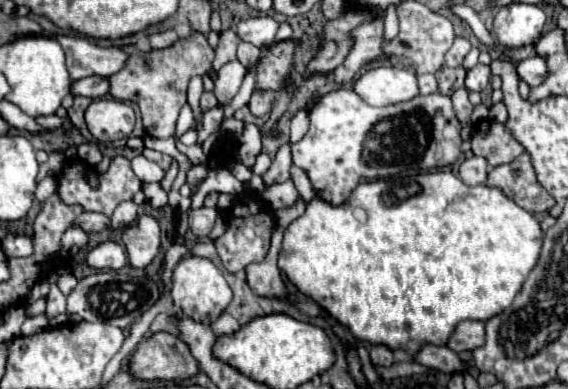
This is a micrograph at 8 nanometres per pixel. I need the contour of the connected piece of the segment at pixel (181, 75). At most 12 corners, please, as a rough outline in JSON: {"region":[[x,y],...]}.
{"region":[[192,31],[174,47],[130,53],[110,95],[140,107],[152,137],[174,135],[186,89],[214,49]]}

